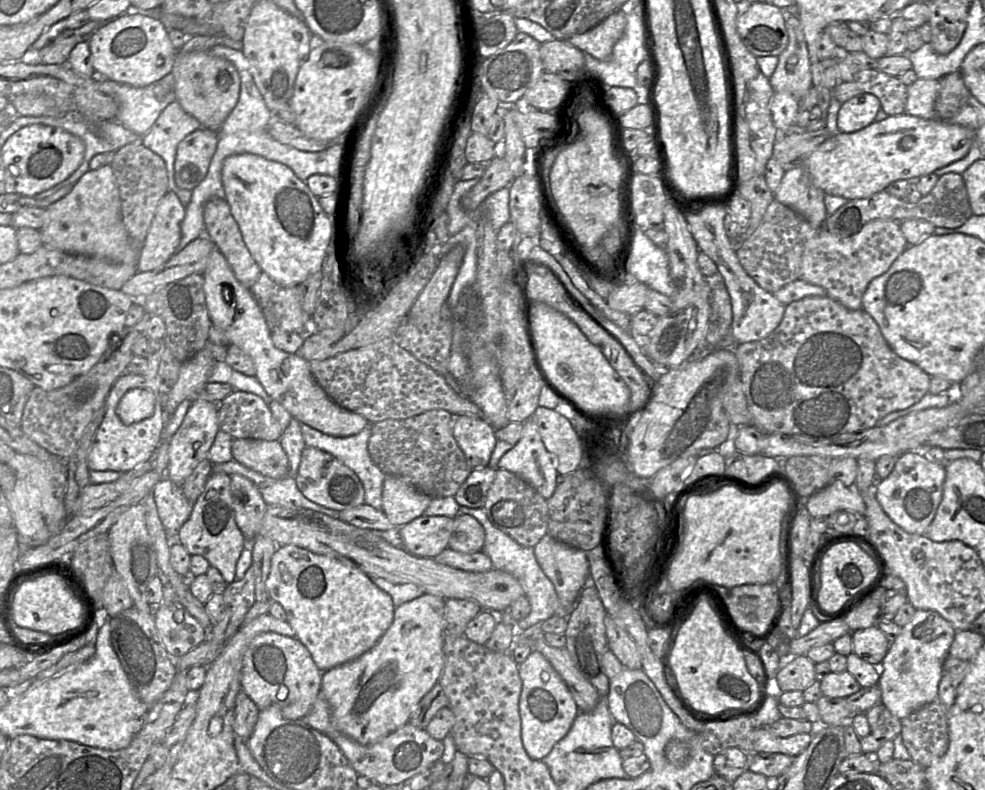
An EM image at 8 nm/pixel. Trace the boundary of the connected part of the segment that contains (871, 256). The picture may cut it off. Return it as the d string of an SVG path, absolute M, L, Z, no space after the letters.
M872 220L850 237L836 236L823 224L805 247L799 279L823 287L828 297L847 309L859 310L869 283L885 273L908 245L900 222L894 220Z

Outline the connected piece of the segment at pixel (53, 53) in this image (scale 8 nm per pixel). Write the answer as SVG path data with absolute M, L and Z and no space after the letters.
M90 20L80 28L65 29L29 59L45 65L68 65L68 58L72 49L80 42L89 41L100 28L109 22Z

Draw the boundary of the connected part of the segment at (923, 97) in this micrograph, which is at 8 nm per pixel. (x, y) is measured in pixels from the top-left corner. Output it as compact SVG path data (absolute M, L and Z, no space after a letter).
M917 79L907 86L905 113L926 120L937 119L935 101L940 91L941 79Z

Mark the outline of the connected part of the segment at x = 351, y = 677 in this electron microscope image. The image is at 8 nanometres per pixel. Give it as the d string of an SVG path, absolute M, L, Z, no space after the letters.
M425 593L395 608L391 626L372 649L354 661L323 672L321 694L328 701L333 724L340 732L369 745L410 722L418 703L438 683L444 669L445 600Z

